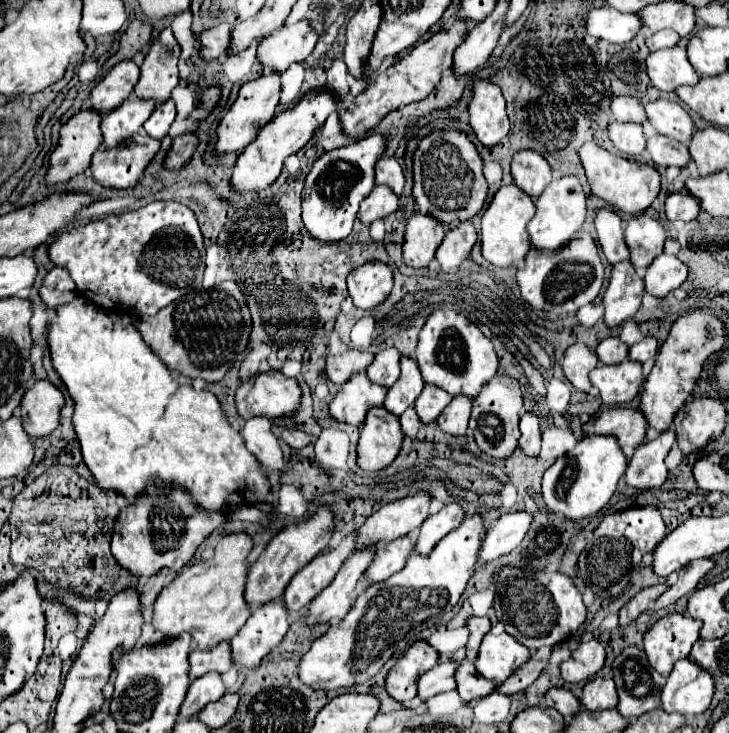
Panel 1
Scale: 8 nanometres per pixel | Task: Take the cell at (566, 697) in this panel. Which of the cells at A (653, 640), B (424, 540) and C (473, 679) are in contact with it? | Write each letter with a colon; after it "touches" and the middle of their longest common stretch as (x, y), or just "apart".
A: apart
B: apart
C: apart

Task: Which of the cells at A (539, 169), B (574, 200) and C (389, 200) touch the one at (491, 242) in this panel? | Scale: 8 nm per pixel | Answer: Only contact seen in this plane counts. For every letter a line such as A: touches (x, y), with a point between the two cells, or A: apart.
A: touches (523, 191)
B: touches (528, 222)
C: apart

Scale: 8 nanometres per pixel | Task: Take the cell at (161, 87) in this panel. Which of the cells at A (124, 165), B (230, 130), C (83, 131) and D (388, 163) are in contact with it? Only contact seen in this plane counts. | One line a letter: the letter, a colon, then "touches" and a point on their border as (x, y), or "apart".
A: apart
B: apart
C: apart
D: apart

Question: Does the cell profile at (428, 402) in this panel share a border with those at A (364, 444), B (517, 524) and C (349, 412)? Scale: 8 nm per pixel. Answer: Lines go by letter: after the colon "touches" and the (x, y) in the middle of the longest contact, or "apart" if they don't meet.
A: apart
B: apart
C: apart

